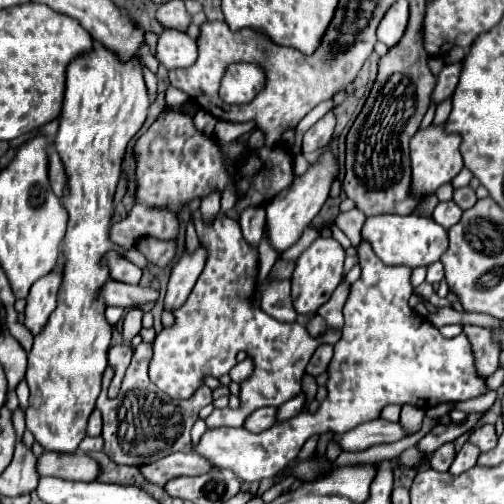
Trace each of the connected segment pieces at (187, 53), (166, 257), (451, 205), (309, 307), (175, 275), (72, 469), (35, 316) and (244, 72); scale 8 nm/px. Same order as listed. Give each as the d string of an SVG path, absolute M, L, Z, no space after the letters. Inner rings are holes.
M166 31L158 37L158 61L166 65L166 69L176 67L190 67L194 65L198 57L198 45L194 39L190 39L186 33L178 31Z
M140 239L138 249L146 255L146 259L158 267L166 267L176 253L174 241L158 241L158 239Z
M440 201L432 213L432 219L444 229L450 229L460 217L462 217L462 209L454 201Z
M318 237L298 259L296 259L296 269L292 273L292 305L296 309L296 313L300 315L308 315L308 313L316 313L318 307L322 307L330 295L334 293L334 289L338 287L338 283L342 281L342 267L344 267L344 249L342 245L332 239L332 237Z
M198 245L194 251L184 251L178 261L172 267L170 273L170 283L168 283L168 293L164 301L164 311L174 311L178 305L186 301L190 295L196 279L200 277L204 265L206 265L208 251L204 245Z
M46 451L38 459L40 475L54 475L74 481L94 481L100 475L100 465L86 453L54 453Z
M58 265L50 277L42 277L34 289L30 289L30 297L26 299L26 319L24 327L32 333L38 335L42 331L42 325L46 325L50 313L56 309L56 293L58 285L62 283L62 267Z
M229 65L220 86L220 97L229 105L241 105L254 99L254 93L262 89L262 69L258 65Z

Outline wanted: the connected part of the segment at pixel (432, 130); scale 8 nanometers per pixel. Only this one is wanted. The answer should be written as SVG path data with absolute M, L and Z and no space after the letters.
M430 125L420 129L410 141L410 159L412 159L412 193L414 195L430 195L444 183L450 183L460 169L464 167L460 155L462 137L458 133L446 133L442 125Z

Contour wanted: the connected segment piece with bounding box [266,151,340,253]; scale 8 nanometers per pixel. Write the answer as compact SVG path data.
M324 151L318 161L314 161L308 171L300 177L294 177L294 183L286 189L282 189L282 193L278 193L278 197L274 197L274 201L270 201L266 205L266 223L268 223L268 239L274 245L274 249L278 253L286 251L290 245L294 245L298 241L298 235L302 235L304 227L312 223L312 219L318 215L320 207L324 205L324 201L328 199L330 187L334 183L334 179L338 177L338 161L336 155L332 151Z

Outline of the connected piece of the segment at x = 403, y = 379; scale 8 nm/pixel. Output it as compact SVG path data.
M366 241L358 247L360 267L362 275L352 285L350 297L344 305L344 329L342 339L334 345L334 357L328 365L328 381L326 381L326 399L320 403L316 413L302 411L294 415L290 421L278 421L270 429L262 433L250 433L248 429L206 429L200 443L196 445L196 451L210 459L218 469L232 469L238 479L242 481L262 481L266 477L274 477L280 469L284 469L300 451L300 447L312 437L322 433L346 433L360 423L374 421L380 417L382 409L390 403L398 405L416 405L418 409L430 409L438 403L448 401L466 401L478 395L484 395L486 381L482 381L476 375L472 351L468 345L468 339L464 335L458 335L454 339L444 339L440 331L422 315L418 315L410 305L408 297L412 295L410 285L410 273L412 269L406 265L382 265L378 257L374 257L374 251Z

